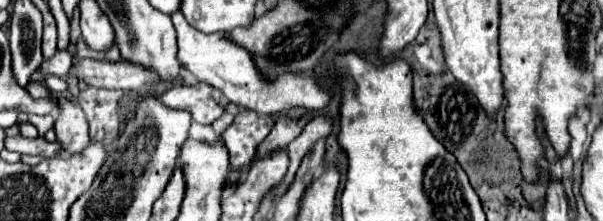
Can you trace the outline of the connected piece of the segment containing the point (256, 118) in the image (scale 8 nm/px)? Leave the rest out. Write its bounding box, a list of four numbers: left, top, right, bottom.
[222,111,274,177]

